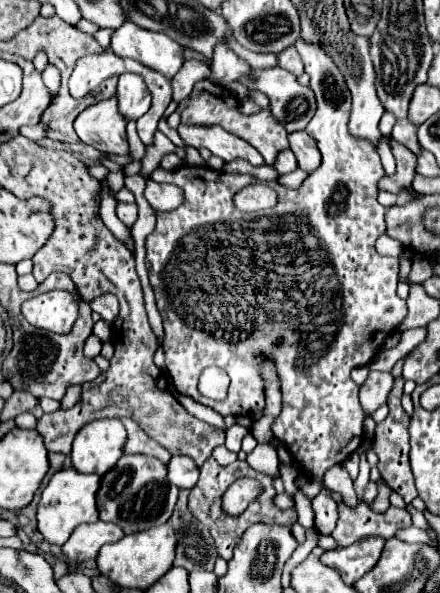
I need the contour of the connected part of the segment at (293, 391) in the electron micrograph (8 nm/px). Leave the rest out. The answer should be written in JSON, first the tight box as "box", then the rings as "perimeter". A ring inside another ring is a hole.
{"box":[146,39,408,535],"perimeter":[[[298,39],[296,49],[298,49],[298,53],[300,53],[300,57],[304,61],[306,73],[310,75],[310,87],[316,93],[316,101],[318,101],[318,111],[312,117],[312,121],[308,123],[306,131],[318,143],[318,149],[322,153],[322,165],[314,173],[310,173],[298,189],[286,189],[282,185],[274,185],[274,191],[278,193],[278,203],[272,209],[260,211],[260,213],[242,213],[242,211],[236,211],[236,207],[232,205],[232,197],[234,197],[236,191],[240,191],[242,187],[246,187],[250,183],[260,183],[260,181],[256,181],[256,177],[240,175],[240,173],[232,173],[230,175],[230,173],[222,173],[222,171],[212,171],[208,167],[188,167],[188,165],[184,165],[184,167],[174,169],[174,171],[166,171],[166,169],[158,167],[158,183],[174,183],[174,185],[178,185],[184,191],[184,203],[178,209],[174,209],[174,211],[158,213],[156,229],[146,237],[146,267],[148,267],[150,285],[152,285],[154,295],[156,295],[156,305],[158,305],[158,311],[162,313],[162,321],[164,321],[162,349],[164,349],[164,355],[166,355],[166,369],[168,369],[168,373],[170,373],[170,377],[172,377],[172,381],[174,381],[174,385],[176,385],[176,389],[180,393],[190,395],[192,399],[196,399],[196,401],[212,407],[220,415],[234,415],[236,417],[236,415],[250,415],[254,411],[264,413],[264,385],[262,385],[262,379],[260,379],[256,363],[258,363],[258,355],[268,355],[268,357],[274,359],[274,363],[278,367],[278,377],[280,377],[280,383],[282,383],[282,413],[274,419],[272,431],[288,447],[288,451],[294,457],[296,465],[302,467],[310,475],[310,479],[314,479],[314,481],[318,481],[322,485],[320,493],[312,499],[314,527],[316,527],[318,533],[330,535],[334,531],[334,527],[336,527],[336,521],[338,521],[338,505],[332,499],[332,491],[328,487],[324,487],[322,477],[324,477],[324,473],[332,465],[344,463],[346,457],[350,453],[354,453],[360,447],[362,439],[364,439],[364,425],[362,425],[364,423],[364,411],[362,411],[362,407],[358,403],[358,389],[360,387],[352,381],[350,371],[356,369],[356,367],[368,365],[376,357],[376,353],[384,345],[384,341],[390,335],[390,331],[394,331],[404,321],[404,317],[408,315],[408,305],[396,293],[396,281],[398,281],[398,269],[400,269],[398,259],[394,259],[394,257],[382,257],[374,249],[374,241],[386,231],[386,225],[384,225],[386,207],[378,203],[378,191],[380,191],[378,189],[378,181],[384,177],[384,169],[382,169],[382,163],[380,163],[378,149],[370,141],[360,141],[358,137],[352,137],[352,133],[348,133],[350,93],[348,93],[348,87],[346,87],[346,81],[344,81],[342,73],[334,65],[334,61],[320,47],[304,43],[302,39]],[[176,249],[178,249],[178,259],[180,261],[178,261],[178,273],[176,271],[172,273],[172,269],[176,269],[176,265],[172,265],[172,261],[176,261]],[[210,365],[216,365],[216,367],[224,369],[228,373],[228,377],[230,377],[228,397],[224,401],[208,399],[208,397],[204,397],[198,391],[200,373],[206,367],[210,367]]]}

